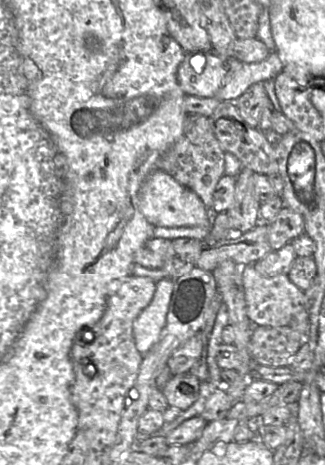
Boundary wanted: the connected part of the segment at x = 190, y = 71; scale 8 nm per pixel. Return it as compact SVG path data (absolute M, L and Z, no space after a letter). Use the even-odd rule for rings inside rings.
M213 50L193 51L186 52L178 67L177 80L187 95L235 102L251 85L274 79L282 70L283 65L276 51L260 63L245 63L231 56L218 56Z

